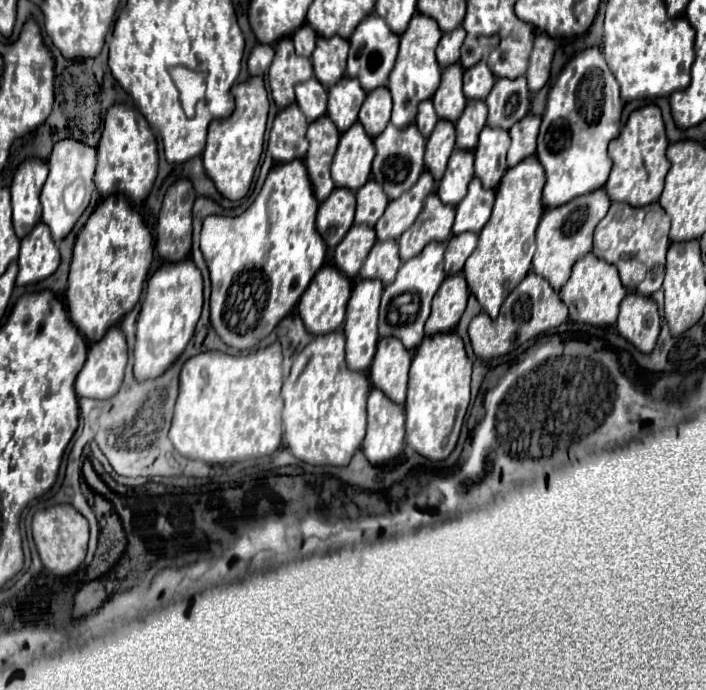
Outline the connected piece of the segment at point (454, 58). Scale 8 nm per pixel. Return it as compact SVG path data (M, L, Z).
M456 27L452 33L444 33L440 43L438 43L438 49L436 49L436 57L438 57L438 63L440 67L448 67L452 63L458 63L460 59L460 47L464 43L464 27Z

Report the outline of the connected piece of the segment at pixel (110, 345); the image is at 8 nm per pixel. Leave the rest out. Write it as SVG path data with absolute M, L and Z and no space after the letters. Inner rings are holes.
M118 325L90 347L88 359L76 377L76 395L90 399L110 399L118 393L128 361L126 337Z

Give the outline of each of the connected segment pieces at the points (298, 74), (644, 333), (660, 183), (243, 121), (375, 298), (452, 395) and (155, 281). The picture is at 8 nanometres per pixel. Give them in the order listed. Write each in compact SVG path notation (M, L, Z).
M290 37L280 39L274 49L276 57L268 71L268 83L274 103L278 109L284 109L294 103L294 85L308 81L314 75L314 69L308 57L296 55Z
M628 293L620 303L618 331L626 341L636 345L636 349L650 353L660 335L660 315L656 301L640 293Z
M646 105L632 111L620 135L608 145L608 157L612 159L612 171L604 185L608 197L612 201L628 203L632 207L644 207L658 201L664 189L664 177L670 169L670 161L666 159L666 147L668 139L660 109L656 105Z
M250 77L244 83L236 83L232 87L232 95L236 99L236 109L230 117L212 121L212 125L208 127L208 143L202 159L204 159L204 169L208 177L214 181L216 189L226 199L238 201L248 193L256 165L262 155L270 103L262 77Z
M360 279L356 281L352 289L352 297L348 301L346 309L346 321L344 321L344 335L346 335L346 365L352 371L366 371L374 359L376 343L378 343L378 307L382 297L382 281L376 279Z
M448 331L424 337L412 359L408 397L404 403L406 445L410 449L432 461L442 461L452 453L470 403L470 373L472 361L458 333Z
M186 257L184 261L160 265L146 283L146 297L136 321L136 347L134 347L134 375L136 379L158 377L168 369L176 357L188 345L194 327L202 313L202 275L194 261Z

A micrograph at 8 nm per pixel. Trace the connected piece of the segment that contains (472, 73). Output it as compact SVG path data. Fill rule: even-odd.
M486 61L476 63L474 67L464 71L464 95L466 99L484 99L488 97L492 85L494 85L494 75L488 69Z

